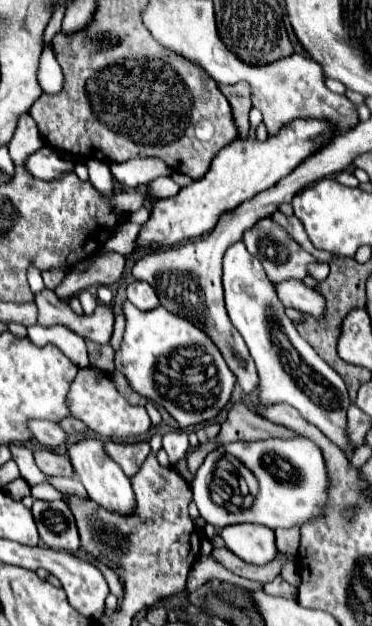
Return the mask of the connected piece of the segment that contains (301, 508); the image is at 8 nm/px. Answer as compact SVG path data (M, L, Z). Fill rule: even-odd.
M291 437L291 439L265 439L265 441L253 441L253 443L245 443L245 441L239 441L239 443L231 443L231 445L225 445L221 451L215 451L211 453L205 463L199 467L191 487L193 487L193 499L197 503L197 509L199 509L199 515L215 525L215 527L227 527L227 525L235 525L239 523L254 523L259 525L265 525L269 529L279 529L279 527L301 527L305 523L309 523L311 519L317 519L323 515L325 511L325 505L327 505L327 499L329 499L329 473L327 473L327 467L325 467L325 459L321 455L321 449L307 437ZM267 453L275 453L279 459L287 461L295 471L297 471L297 481L295 485L291 485L289 481L279 481L277 477L269 477L269 471L265 469L263 465L263 457ZM221 455L233 455L235 459L239 459L241 463L245 463L245 467L253 467L251 473L255 475L255 479L259 481L259 493L255 497L255 503L251 509L243 509L243 511L237 511L237 513L229 513L227 509L219 507L217 503L213 503L211 495L209 495L209 483L211 483L211 475L213 475L213 469L219 461Z

